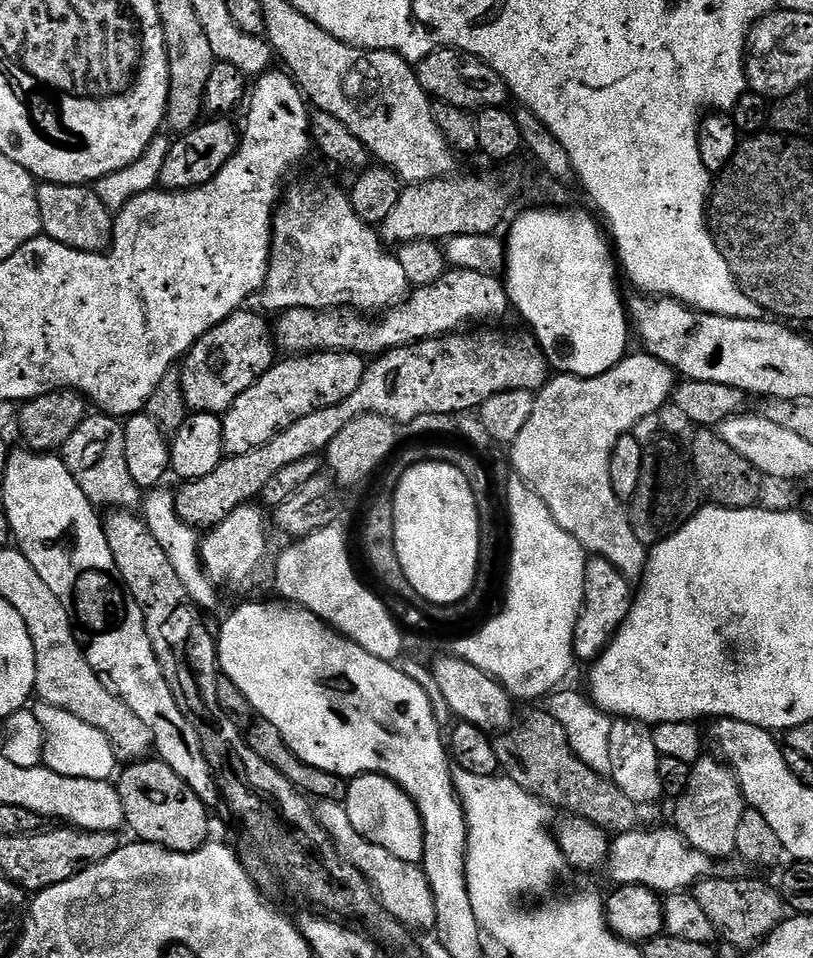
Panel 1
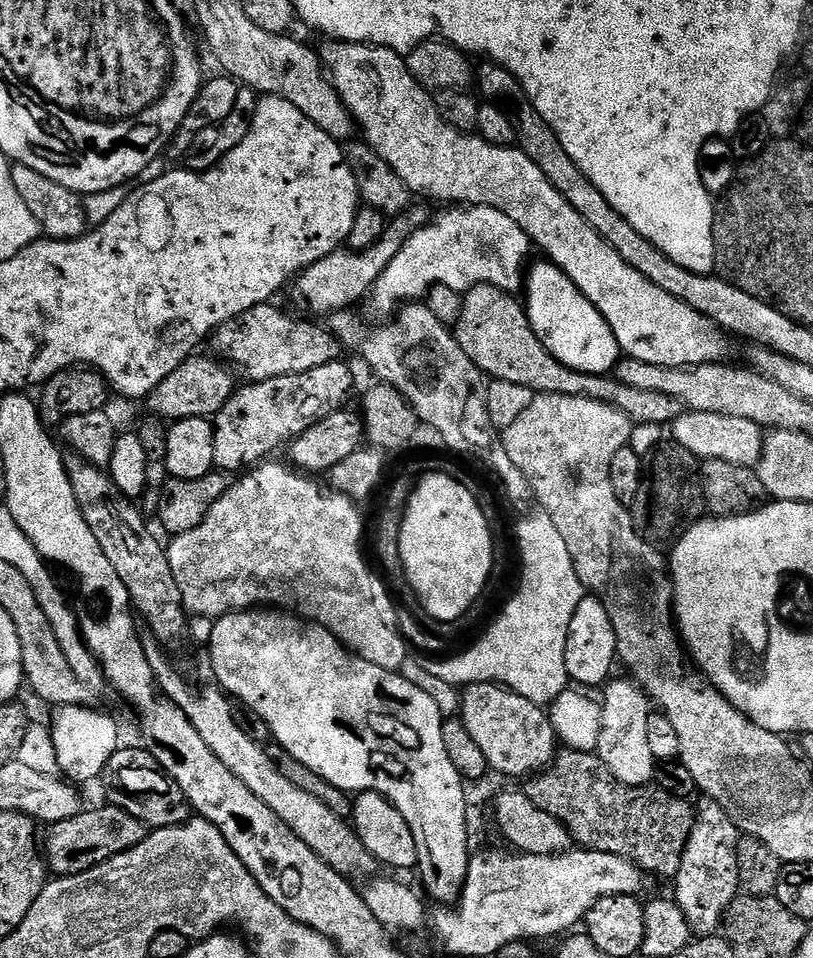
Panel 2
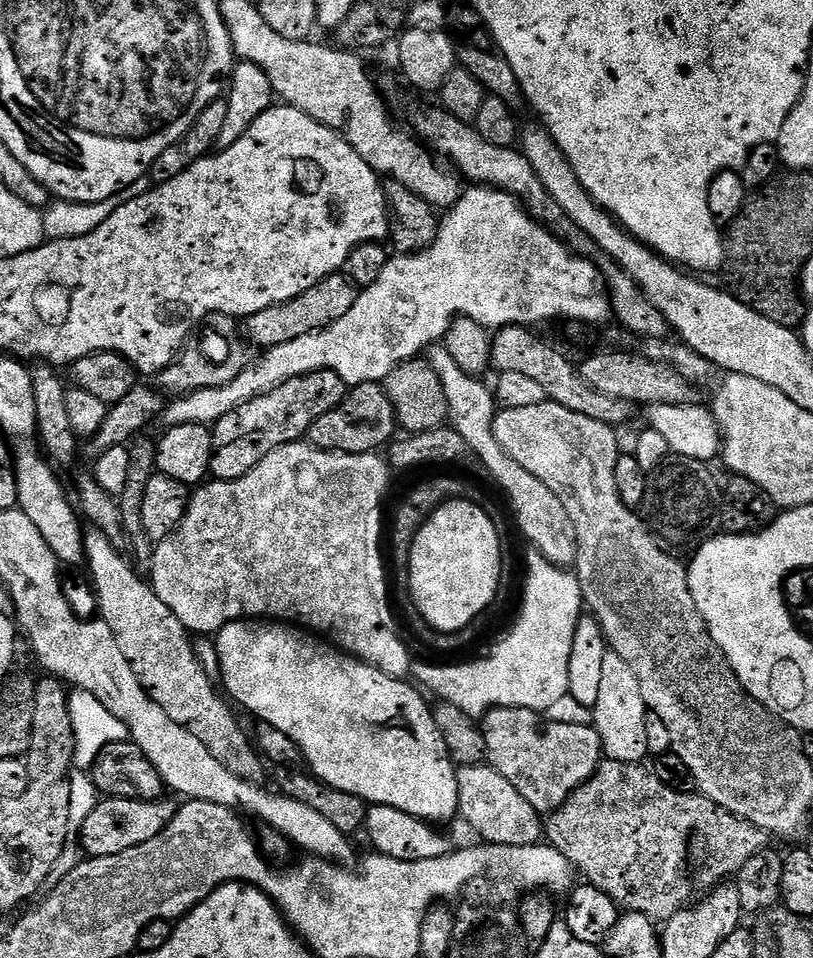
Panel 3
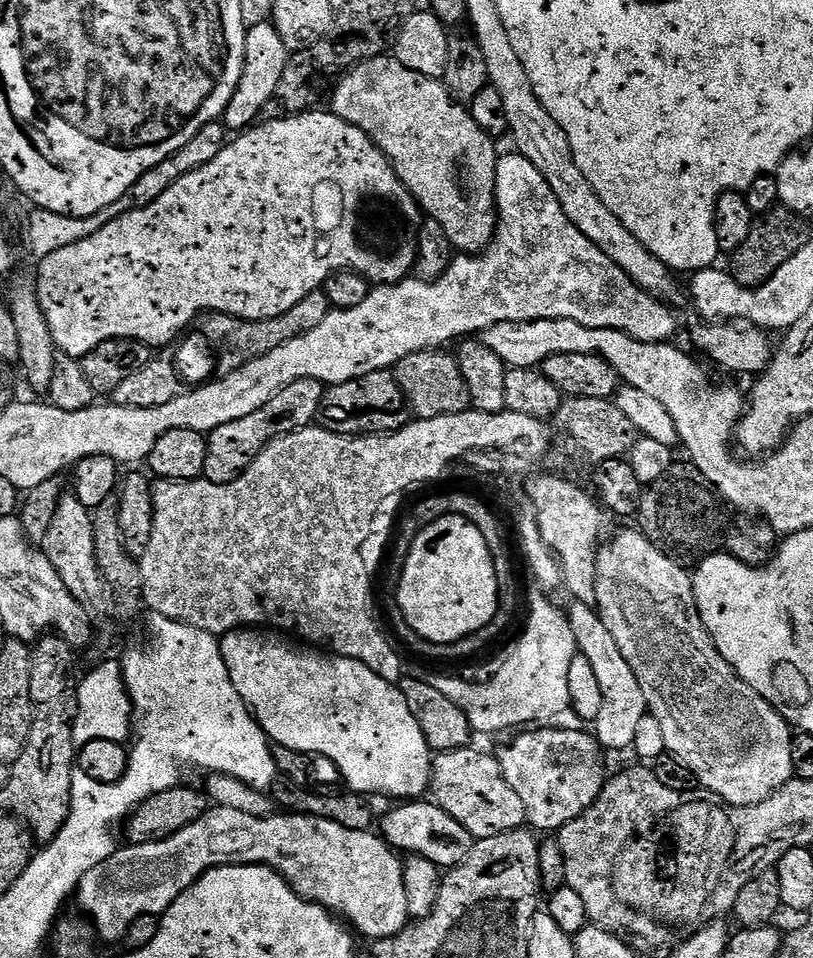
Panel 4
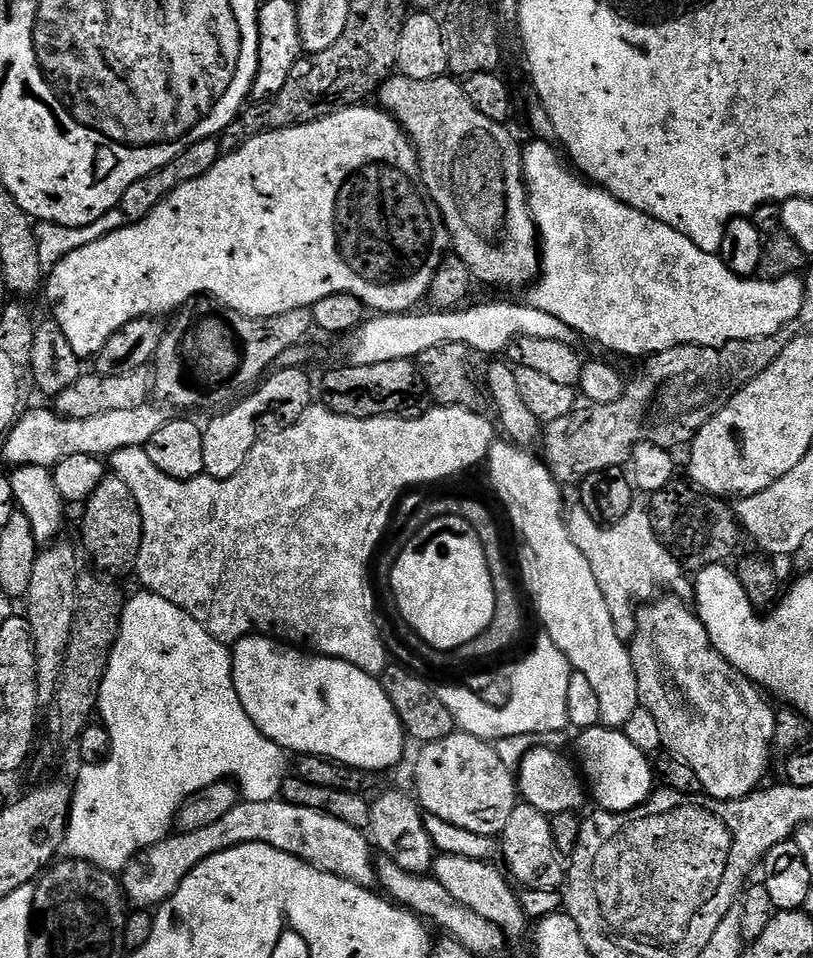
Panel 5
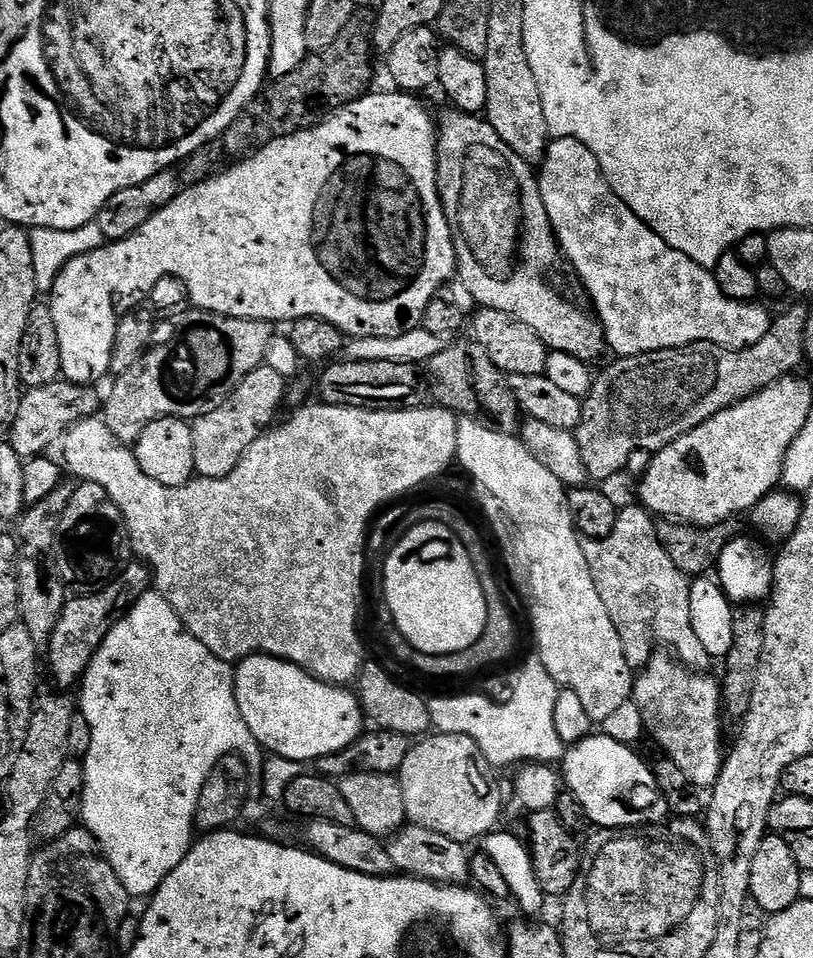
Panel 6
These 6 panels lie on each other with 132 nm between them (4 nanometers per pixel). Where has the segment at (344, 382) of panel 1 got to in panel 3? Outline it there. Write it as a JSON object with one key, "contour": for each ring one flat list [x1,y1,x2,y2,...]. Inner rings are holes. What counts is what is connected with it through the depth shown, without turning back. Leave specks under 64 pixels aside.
{"contour":[[322,370,290,378,277,388,250,398,250,402,242,402,242,406,230,410,230,414,211,425,211,475,218,480,237,480,254,470,254,466,258,466,266,454,278,450,278,446,303,441,310,426,314,426,322,414,334,410,334,406,344,400,348,389,349,385,344,384,336,372]]}

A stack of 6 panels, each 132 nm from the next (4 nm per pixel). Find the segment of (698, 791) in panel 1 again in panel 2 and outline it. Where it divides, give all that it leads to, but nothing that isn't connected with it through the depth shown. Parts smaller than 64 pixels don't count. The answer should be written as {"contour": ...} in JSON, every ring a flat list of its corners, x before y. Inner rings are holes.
{"contour":[[707,798,701,801,700,805,695,805,692,829,680,859,680,869,674,877,676,905,682,910,686,922,697,937,719,933,724,915,742,892,736,857,742,833,730,814,718,806,718,802]]}

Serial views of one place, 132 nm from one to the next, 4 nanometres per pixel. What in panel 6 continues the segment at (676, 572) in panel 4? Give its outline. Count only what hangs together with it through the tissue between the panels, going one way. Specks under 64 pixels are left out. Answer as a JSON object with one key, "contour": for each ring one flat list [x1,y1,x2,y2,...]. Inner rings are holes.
{"contour":[[657,651,647,662,644,672,635,677,634,699,644,710,644,722,650,736,664,747,663,755,669,760,678,762,689,772,693,780,709,786,716,783,720,777,720,769,724,767,726,759,726,744,720,741,720,708,716,705,716,695,721,695,722,684,719,679,712,676,704,676,703,671,693,670,687,663,679,659,671,660,667,651]]}

